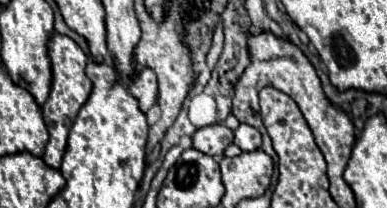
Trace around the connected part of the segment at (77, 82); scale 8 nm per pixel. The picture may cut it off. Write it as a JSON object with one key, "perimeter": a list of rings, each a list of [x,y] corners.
{"perimeter":[[[53,33],[49,39],[49,59],[51,59],[51,71],[53,71],[53,83],[51,83],[51,93],[47,103],[41,107],[43,111],[43,119],[49,131],[49,143],[45,147],[43,153],[43,161],[47,167],[51,169],[59,169],[65,149],[67,149],[67,135],[69,129],[73,127],[73,121],[81,109],[81,105],[87,101],[87,97],[91,95],[93,83],[89,81],[89,77],[85,75],[85,67],[87,67],[87,55],[81,51],[81,47],[65,37],[65,35],[57,35]]]}

